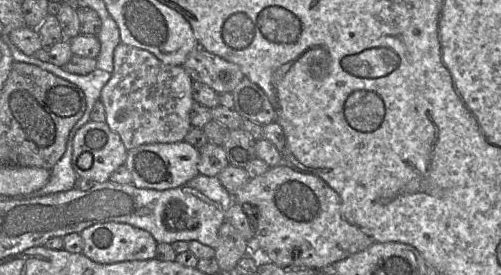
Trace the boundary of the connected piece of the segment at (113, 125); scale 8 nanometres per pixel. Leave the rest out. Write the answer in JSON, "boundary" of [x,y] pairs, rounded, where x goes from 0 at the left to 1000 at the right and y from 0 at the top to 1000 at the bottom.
{"boundary":[[[238,156],[228,185],[226,262],[202,331],[200,367],[212,407],[212,447],[246,513],[251,542],[303,520],[349,520],[367,513],[379,465],[379,407],[387,378],[383,287],[363,240],[331,236],[285,178]]]}

